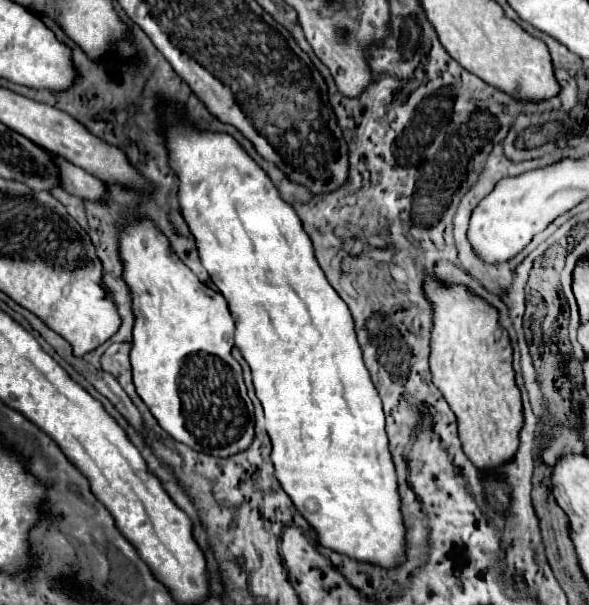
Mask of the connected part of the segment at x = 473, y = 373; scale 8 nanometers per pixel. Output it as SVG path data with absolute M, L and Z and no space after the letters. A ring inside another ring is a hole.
M427 277L425 293L433 305L433 333L431 333L431 373L433 383L447 399L451 411L457 417L459 439L463 443L463 451L473 461L473 465L483 473L485 479L485 501L491 505L501 517L507 515L507 485L503 487L499 481L499 465L505 465L515 457L519 449L519 429L523 429L523 405L521 393L515 385L515 373L511 367L513 349L507 337L507 331L497 323L497 311L485 303L483 299L469 293L465 287L441 287L435 279Z

